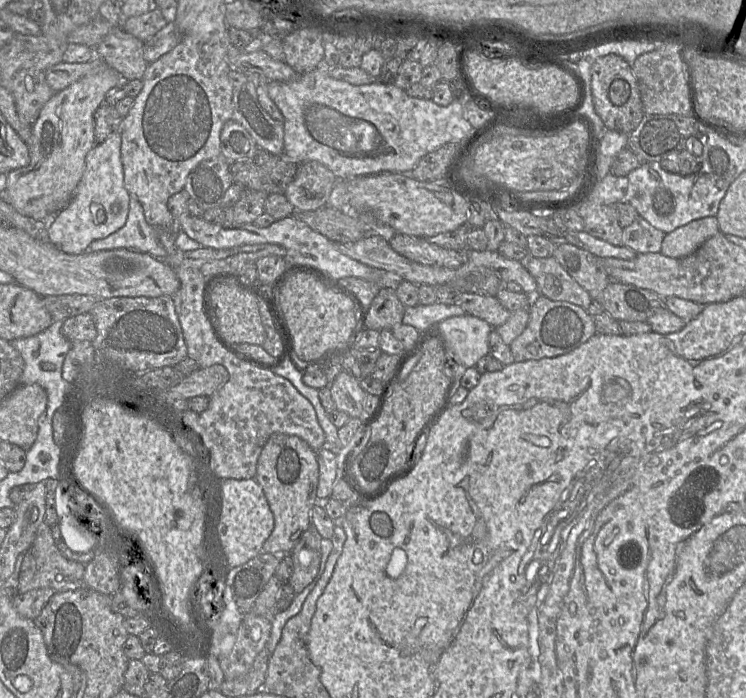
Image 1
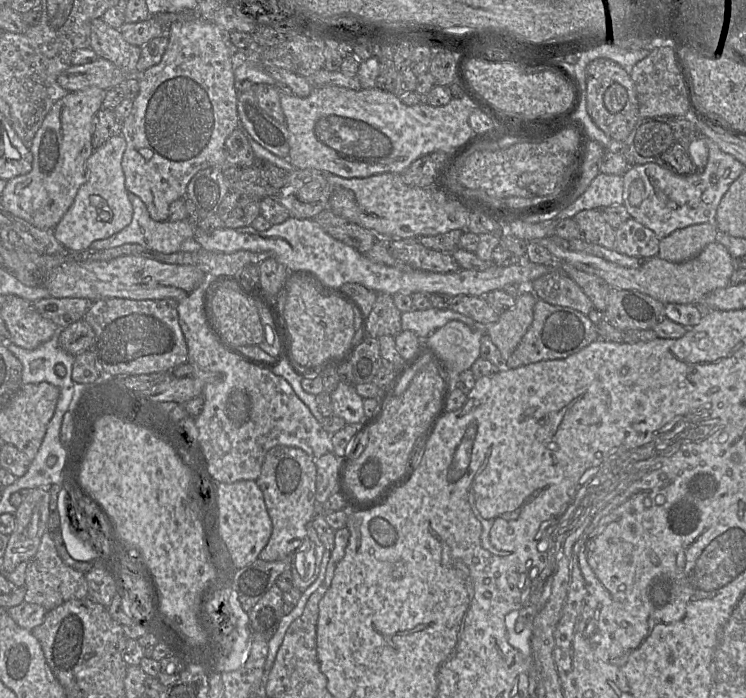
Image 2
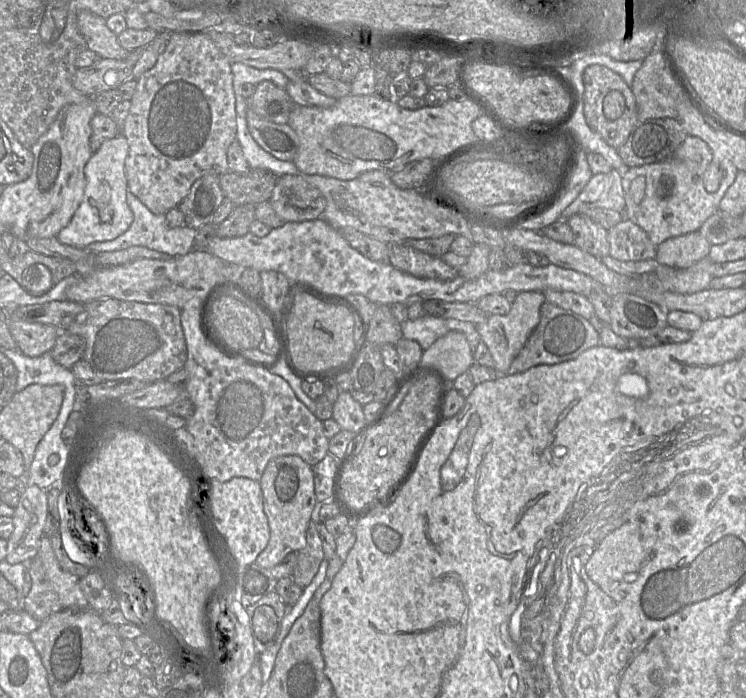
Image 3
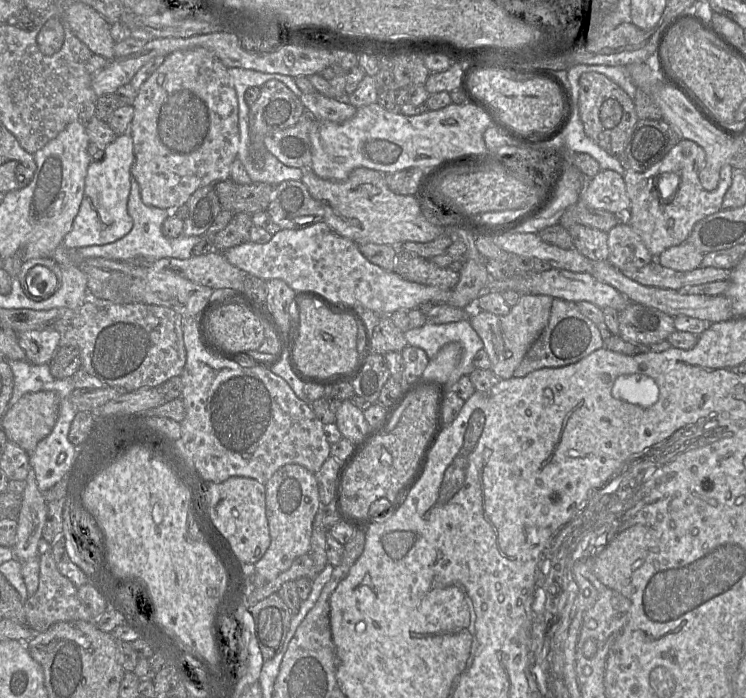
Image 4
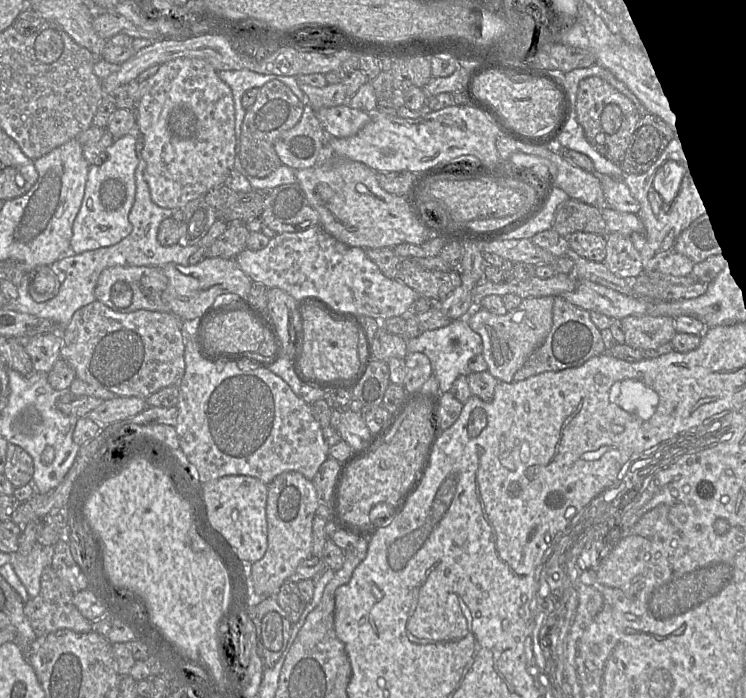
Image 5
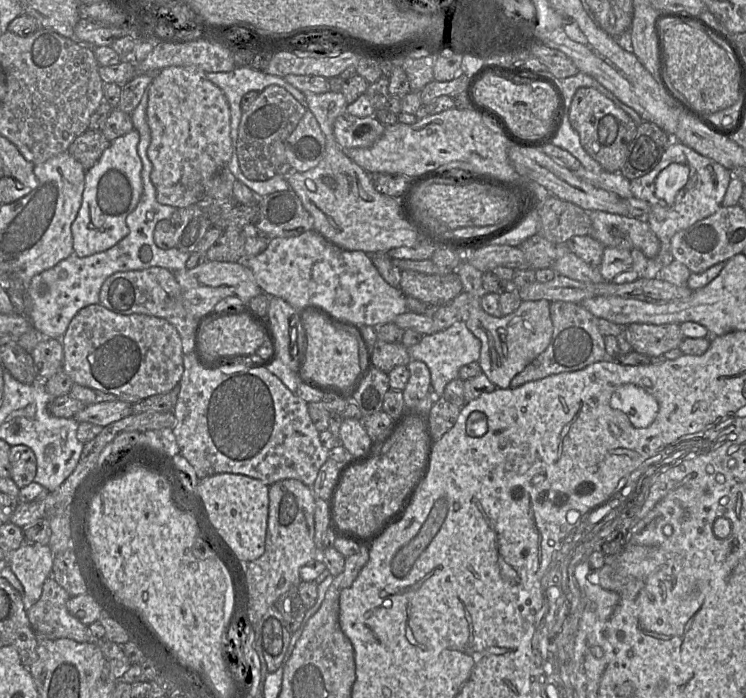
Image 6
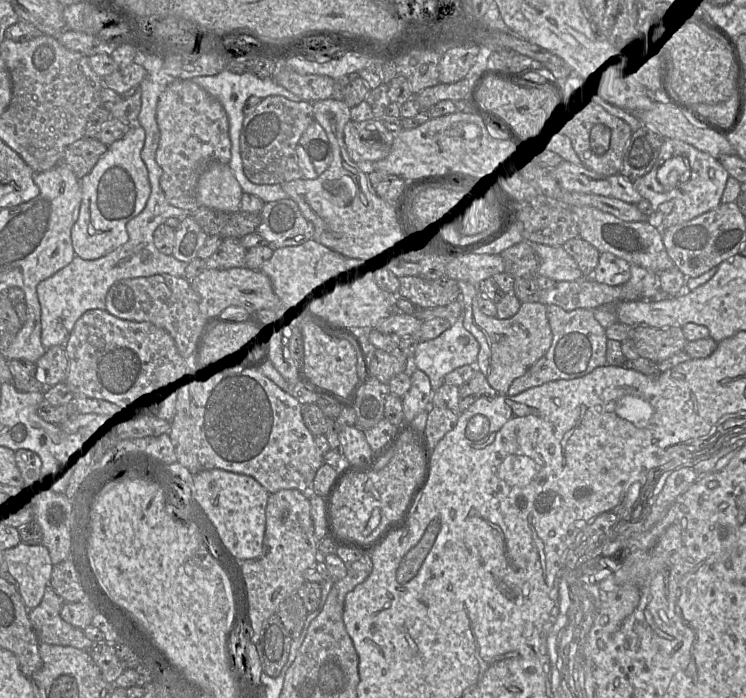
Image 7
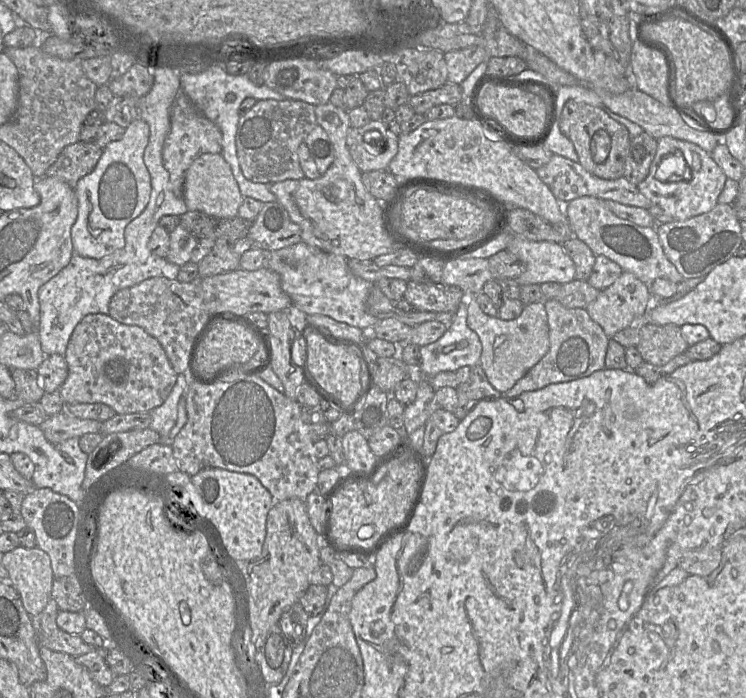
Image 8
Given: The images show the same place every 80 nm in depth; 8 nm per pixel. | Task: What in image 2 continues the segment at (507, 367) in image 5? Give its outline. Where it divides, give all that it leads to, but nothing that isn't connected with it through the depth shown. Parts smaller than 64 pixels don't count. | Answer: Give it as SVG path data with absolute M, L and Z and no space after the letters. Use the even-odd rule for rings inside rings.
M524 288L516 297L516 302L498 320L484 326L484 332L499 349L505 362L518 346L533 320L534 305L537 297L529 288Z

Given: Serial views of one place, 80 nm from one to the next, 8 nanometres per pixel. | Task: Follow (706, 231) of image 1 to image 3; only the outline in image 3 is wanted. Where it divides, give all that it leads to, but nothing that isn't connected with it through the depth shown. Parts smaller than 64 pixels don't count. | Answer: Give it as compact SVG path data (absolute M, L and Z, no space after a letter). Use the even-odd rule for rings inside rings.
M694 231L667 239L657 246L656 260L673 268L687 268L708 257L712 245L699 232Z

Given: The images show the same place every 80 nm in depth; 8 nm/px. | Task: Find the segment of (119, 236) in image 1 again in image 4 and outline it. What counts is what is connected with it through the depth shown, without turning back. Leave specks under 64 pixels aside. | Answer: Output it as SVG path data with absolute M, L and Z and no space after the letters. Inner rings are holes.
M133 177L131 179L127 210L133 219L133 228L126 236L110 244L92 245L70 250L76 251L83 259L105 258L109 260L132 261L146 258L139 263L140 265L149 265L163 258L186 260L193 255L192 250L200 241L201 236L185 236L182 234L176 238L165 237L162 233L162 224L171 211L144 204L141 199L139 185Z

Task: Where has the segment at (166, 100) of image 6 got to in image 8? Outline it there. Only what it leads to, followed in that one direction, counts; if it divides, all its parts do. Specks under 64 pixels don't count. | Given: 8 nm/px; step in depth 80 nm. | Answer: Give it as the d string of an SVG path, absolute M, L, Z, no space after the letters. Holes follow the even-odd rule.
M180 82L180 90L177 93L171 109L170 109L170 130L166 136L165 142L164 142L164 146L163 146L163 152L162 152L162 157L163 157L163 164L165 169L168 171L169 173L169 177L170 177L170 183L172 186L172 191L175 194L176 197L178 198L183 198L183 193L184 193L184 183L185 183L185 174L187 169L190 167L190 165L201 155L206 154L206 153L220 153L221 154L222 151L222 134L220 129L211 121L209 120L206 116L204 116L204 114L199 111L197 109L197 107L193 104L193 102L189 99L189 97L184 93L183 89L181 88L181 82Z

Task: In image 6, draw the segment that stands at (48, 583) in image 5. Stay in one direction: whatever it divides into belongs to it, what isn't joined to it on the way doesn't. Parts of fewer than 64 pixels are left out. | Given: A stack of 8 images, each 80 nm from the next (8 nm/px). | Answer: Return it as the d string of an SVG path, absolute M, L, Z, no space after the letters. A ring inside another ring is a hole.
M52 576L45 580L39 600L34 604L27 605L27 616L38 640L68 638L79 643L100 641L93 636L88 626L69 613L67 603L70 598L68 592Z

